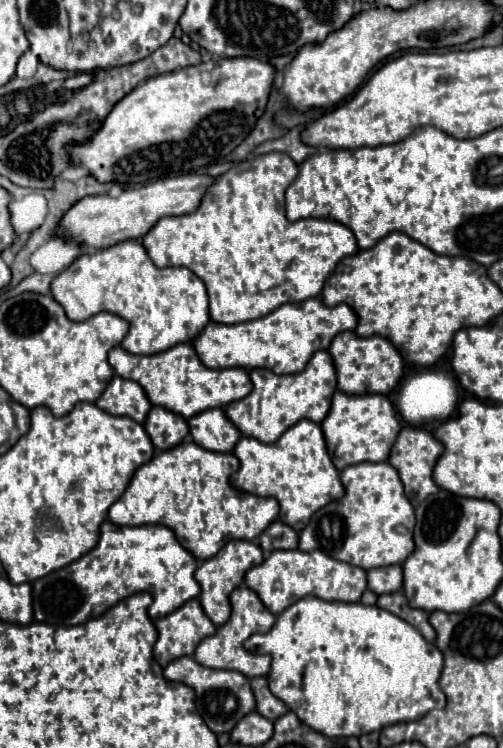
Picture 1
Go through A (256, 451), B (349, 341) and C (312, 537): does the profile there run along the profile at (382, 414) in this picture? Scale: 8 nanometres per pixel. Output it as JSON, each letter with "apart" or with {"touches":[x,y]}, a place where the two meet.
{"A":{"touches":[327,448]},"B":{"touches":[362,393]},"C":{"touches":[363,461]}}

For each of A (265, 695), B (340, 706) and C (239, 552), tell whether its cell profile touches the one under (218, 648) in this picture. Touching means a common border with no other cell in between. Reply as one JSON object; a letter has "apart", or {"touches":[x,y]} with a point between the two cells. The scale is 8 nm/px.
{"A":{"touches":[258,676]},"B":{"touches":[261,654]},"C":{"touches":[230,605]}}

